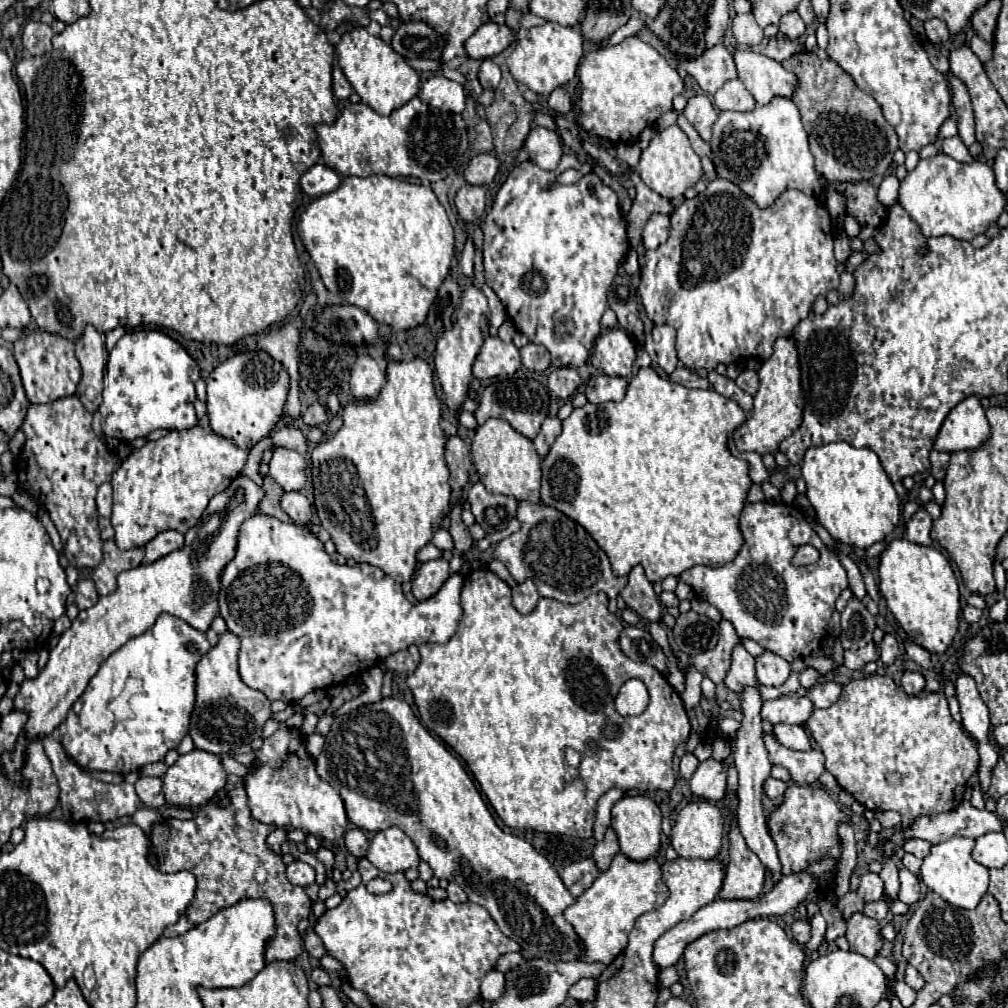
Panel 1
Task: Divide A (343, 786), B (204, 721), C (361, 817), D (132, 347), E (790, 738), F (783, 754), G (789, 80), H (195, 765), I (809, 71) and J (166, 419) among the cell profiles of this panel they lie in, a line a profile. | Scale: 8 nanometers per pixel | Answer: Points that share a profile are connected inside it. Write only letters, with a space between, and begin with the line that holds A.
A C
B
D J
E
F
G
H
I

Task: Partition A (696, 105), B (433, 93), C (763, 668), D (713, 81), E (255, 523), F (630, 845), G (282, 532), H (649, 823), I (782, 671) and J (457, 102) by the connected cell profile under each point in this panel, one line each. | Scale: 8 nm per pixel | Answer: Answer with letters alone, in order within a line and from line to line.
A
B J
C I
D
E G
F H

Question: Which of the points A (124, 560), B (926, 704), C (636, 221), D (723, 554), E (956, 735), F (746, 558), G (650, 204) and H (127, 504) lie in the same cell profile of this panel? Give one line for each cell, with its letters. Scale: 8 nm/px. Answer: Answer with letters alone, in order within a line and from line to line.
A
B E
C G
D
F
H

